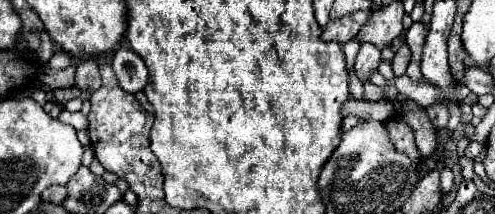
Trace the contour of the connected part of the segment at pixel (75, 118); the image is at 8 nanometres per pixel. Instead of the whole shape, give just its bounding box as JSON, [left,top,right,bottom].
[58,110,88,130]

